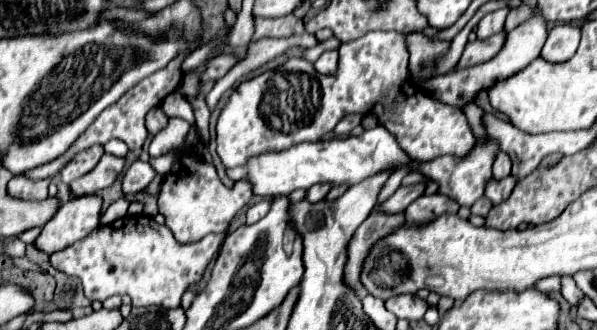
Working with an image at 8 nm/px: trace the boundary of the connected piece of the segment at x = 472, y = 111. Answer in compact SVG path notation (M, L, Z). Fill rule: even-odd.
M466 102L464 106L462 106L462 110L464 110L464 114L466 114L466 118L468 118L468 122L470 122L470 126L472 126L472 130L474 130L474 136L486 136L486 130L482 128L482 124L480 124L480 118L482 118L482 114L484 114L484 110L482 108L478 108L474 102Z

